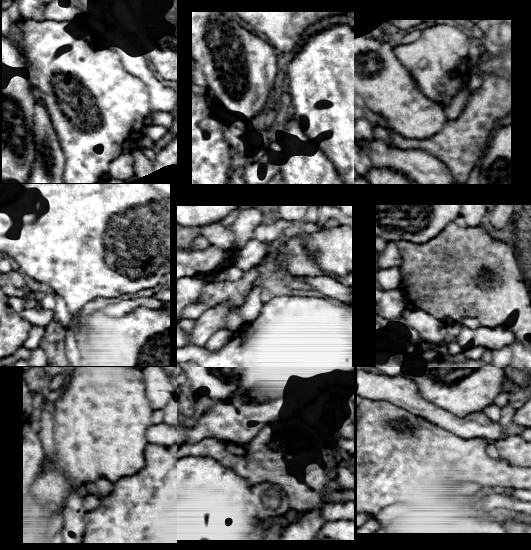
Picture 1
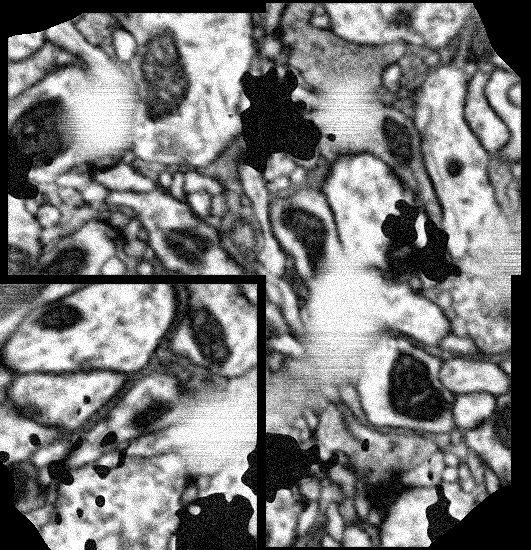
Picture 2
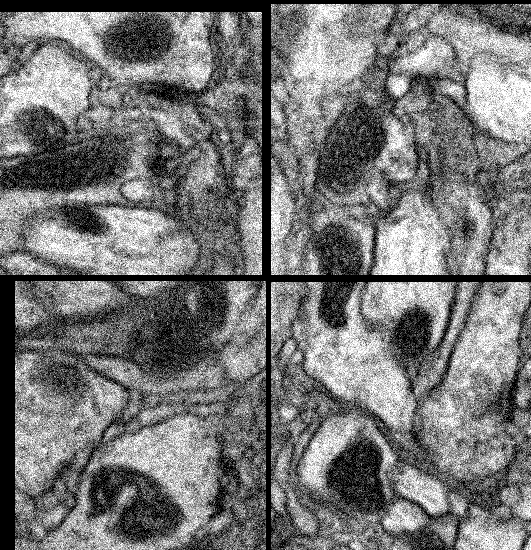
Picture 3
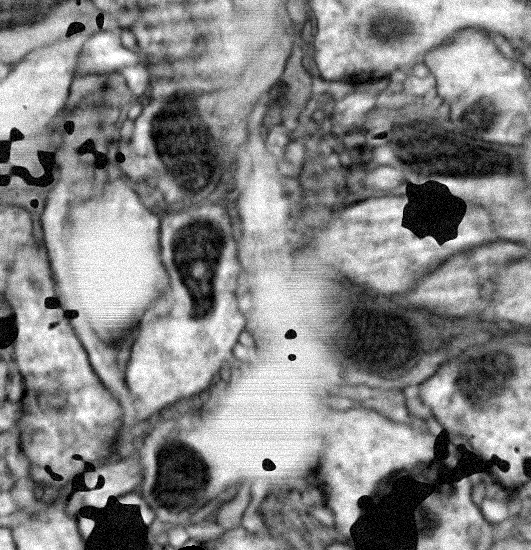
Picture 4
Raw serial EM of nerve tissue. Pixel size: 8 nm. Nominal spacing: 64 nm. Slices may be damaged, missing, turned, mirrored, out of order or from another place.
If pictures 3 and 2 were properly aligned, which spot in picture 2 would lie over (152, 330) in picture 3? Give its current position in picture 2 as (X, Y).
(170, 391)

